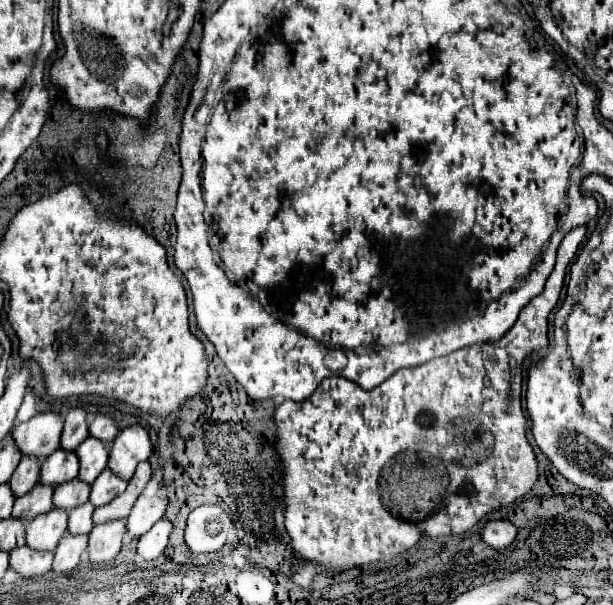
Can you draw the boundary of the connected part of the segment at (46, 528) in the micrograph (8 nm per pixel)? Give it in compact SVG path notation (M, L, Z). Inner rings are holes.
M58 509L38 515L26 525L26 545L34 551L54 551L66 533L66 519L68 511Z

